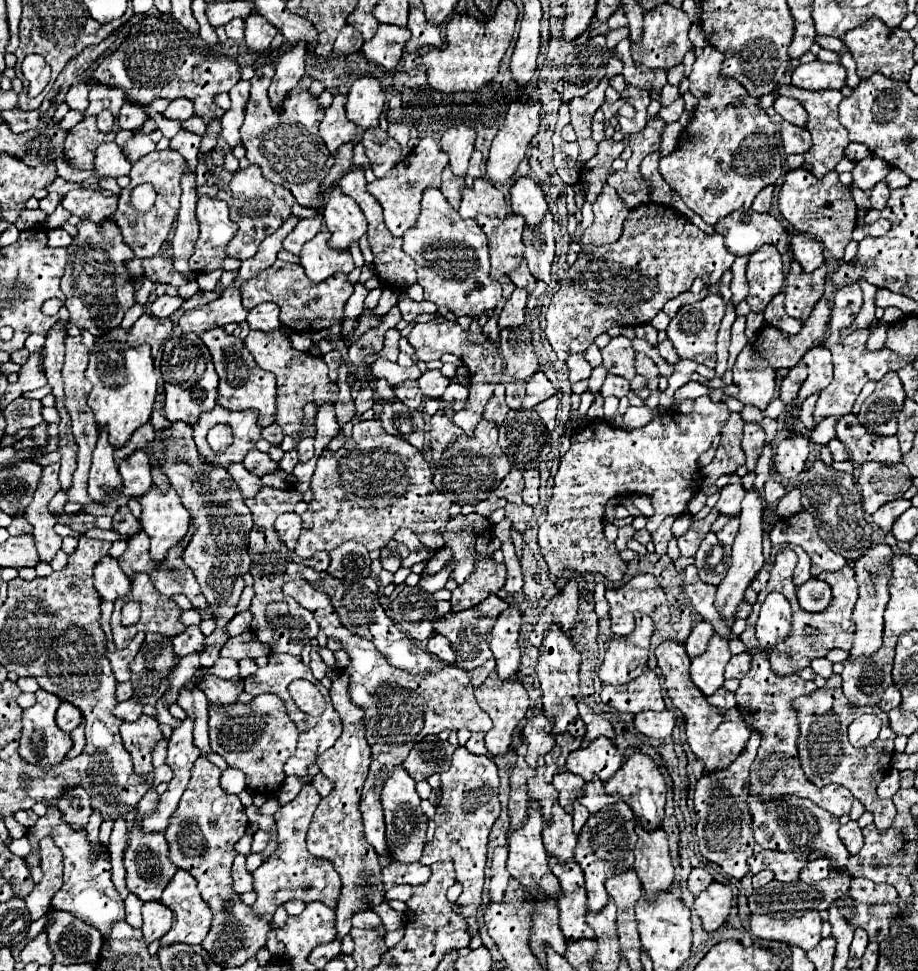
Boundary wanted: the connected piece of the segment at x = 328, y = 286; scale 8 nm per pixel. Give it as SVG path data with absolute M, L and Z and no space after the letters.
M277 260L273 266L241 286L243 306L247 310L255 308L261 302L275 302L281 308L281 324L293 332L317 332L339 324L343 320L343 306L351 294L353 284L347 280L345 274L333 274L331 278L313 284L301 264L289 264L281 260Z

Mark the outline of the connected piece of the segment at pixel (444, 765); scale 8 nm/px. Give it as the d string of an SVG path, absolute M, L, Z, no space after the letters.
M437 734L423 738L411 750L411 754L401 764L413 780L427 780L435 772L445 772L451 766L451 756L455 748L441 740Z

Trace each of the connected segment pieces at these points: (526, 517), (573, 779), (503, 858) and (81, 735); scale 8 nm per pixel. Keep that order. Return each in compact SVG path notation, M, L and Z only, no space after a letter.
M507 504L507 506L505 506L505 516L513 522L513 528L523 534L525 528L527 528L527 522L529 522L531 516L533 516L533 508L531 508L531 506L525 506L525 504L521 504L521 506L517 506L517 504Z
M561 770L559 774L555 774L553 778L553 786L559 790L559 804L569 812L573 814L573 802L577 800L577 794L579 794L579 788L585 786L585 780L577 774L571 774L567 770Z
M499 846L493 852L493 860L491 860L491 882L489 882L489 890L491 890L491 900L493 902L501 902L507 890L507 884L511 880L511 876L507 874L505 868L507 862L507 848Z
M84 718L81 720L81 724L73 730L70 735L73 740L73 748L71 748L67 755L75 755L76 757L83 752L84 743L86 743Z

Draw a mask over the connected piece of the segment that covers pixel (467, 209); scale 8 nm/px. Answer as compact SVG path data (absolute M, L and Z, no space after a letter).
M477 178L473 188L465 188L461 196L461 218L475 218L477 214L487 214L503 220L507 216L507 202L503 192L499 192L491 182L483 178Z

